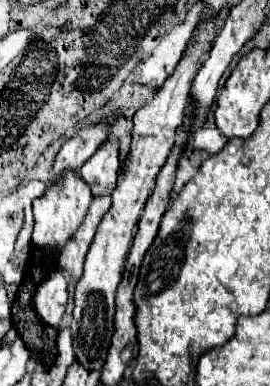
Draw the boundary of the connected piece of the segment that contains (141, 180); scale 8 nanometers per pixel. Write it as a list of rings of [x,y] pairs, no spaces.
[[[221,20],[215,22],[215,26],[207,26],[207,30],[197,30],[195,44],[185,50],[181,62],[177,64],[173,74],[165,80],[161,90],[143,108],[139,108],[133,118],[135,126],[133,126],[131,150],[123,162],[117,188],[111,194],[113,204],[99,224],[91,250],[85,258],[85,272],[75,286],[75,310],[73,310],[73,322],[71,322],[71,336],[73,336],[75,358],[83,366],[87,366],[87,370],[101,370],[105,364],[105,356],[107,356],[109,342],[113,336],[115,292],[123,276],[123,266],[125,266],[133,236],[137,232],[137,222],[155,186],[155,178],[159,170],[163,168],[163,162],[167,160],[171,146],[175,144],[175,130],[179,128],[179,122],[183,122],[185,108],[189,106],[191,80],[197,68],[201,66],[205,54],[209,52],[209,42],[215,38],[215,32],[219,26],[221,26]]]

